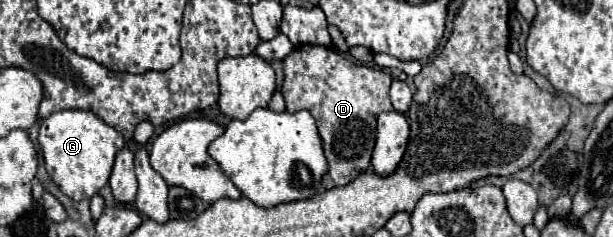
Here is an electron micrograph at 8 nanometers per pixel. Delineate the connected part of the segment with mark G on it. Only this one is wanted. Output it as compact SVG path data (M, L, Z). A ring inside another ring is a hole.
M89 110L53 112L49 118L41 120L37 140L47 174L61 188L61 192L73 200L91 198L109 182L115 154L125 146L123 136Z

